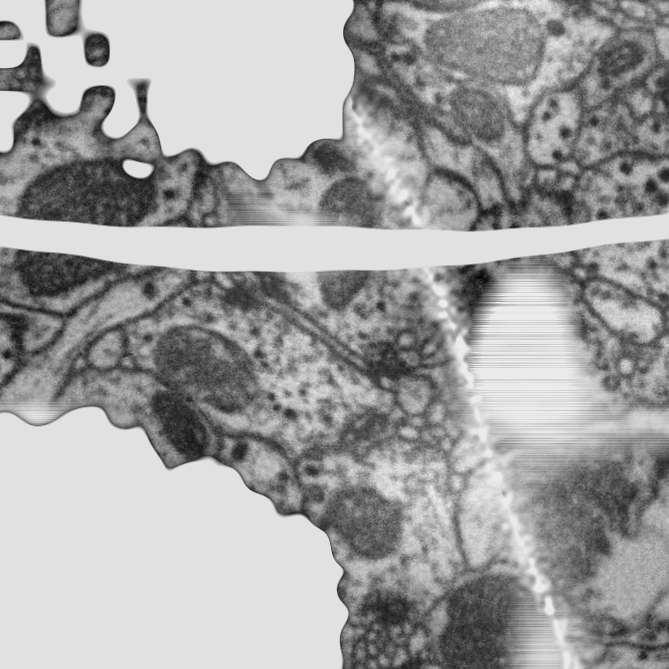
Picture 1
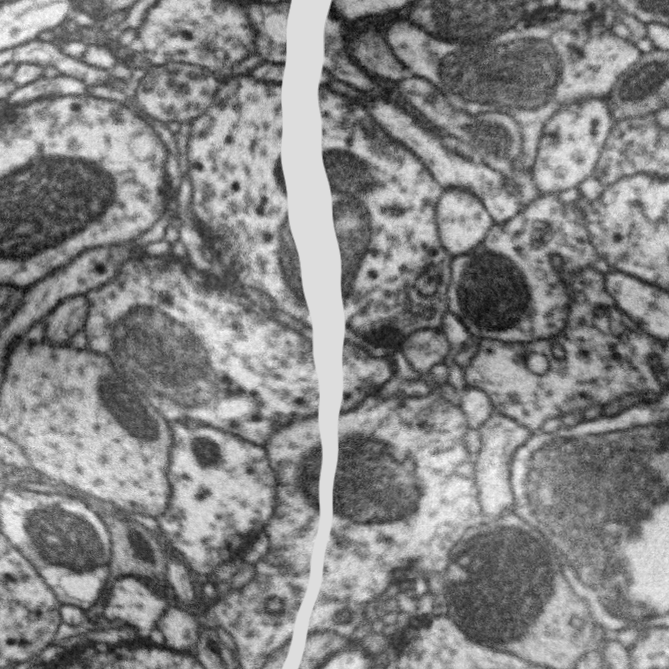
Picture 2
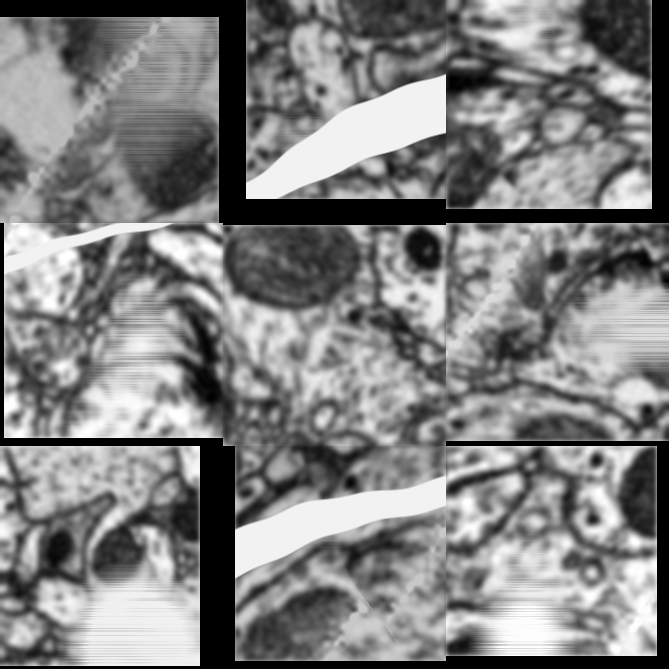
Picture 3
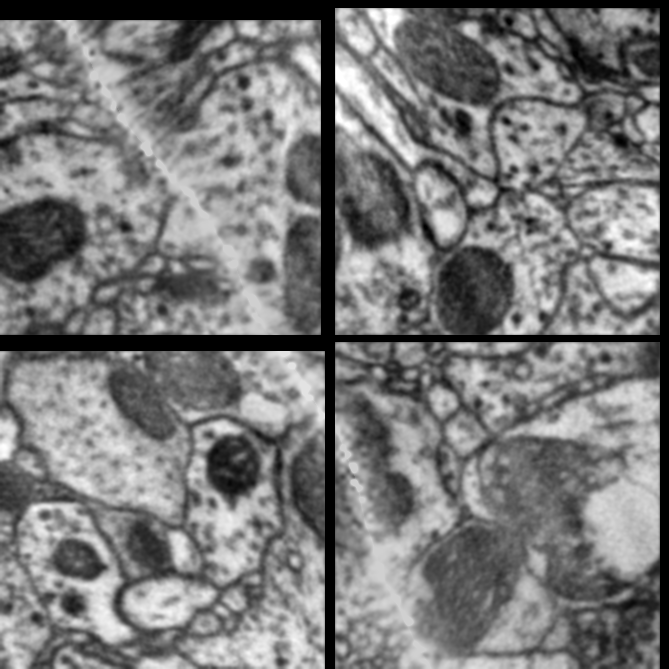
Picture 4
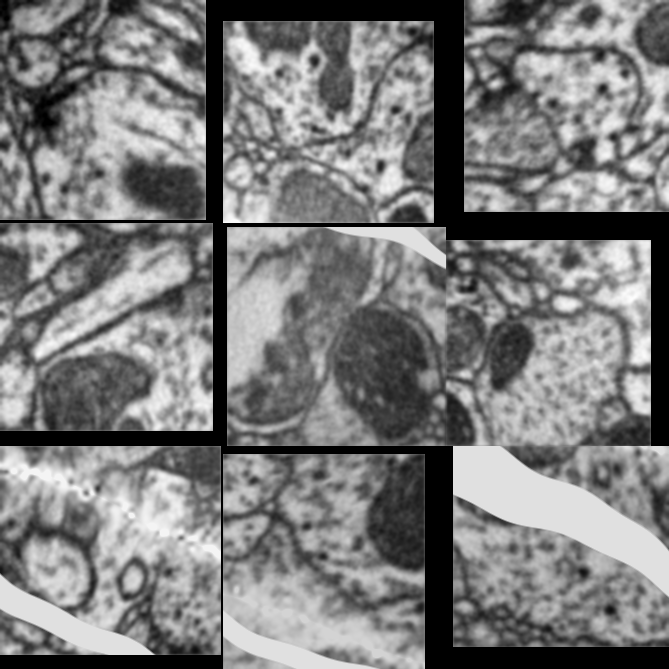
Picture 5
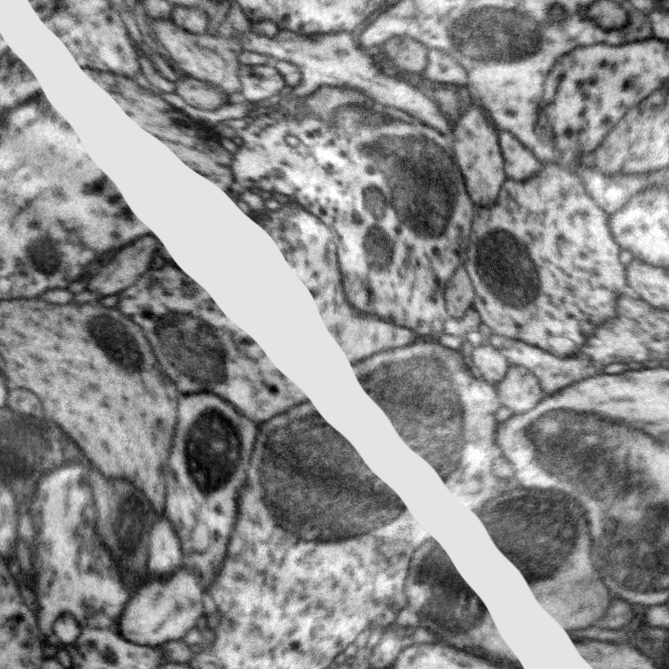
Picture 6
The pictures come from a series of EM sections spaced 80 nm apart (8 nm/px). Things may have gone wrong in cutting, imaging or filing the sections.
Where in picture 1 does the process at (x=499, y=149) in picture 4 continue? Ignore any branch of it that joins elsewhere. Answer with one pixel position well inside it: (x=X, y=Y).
(x=550, y=137)

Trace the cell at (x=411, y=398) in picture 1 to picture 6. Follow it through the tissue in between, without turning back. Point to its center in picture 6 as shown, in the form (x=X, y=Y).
(x=459, y=296)

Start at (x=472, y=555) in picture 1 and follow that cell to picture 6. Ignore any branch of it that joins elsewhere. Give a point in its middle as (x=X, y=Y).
(x=521, y=390)

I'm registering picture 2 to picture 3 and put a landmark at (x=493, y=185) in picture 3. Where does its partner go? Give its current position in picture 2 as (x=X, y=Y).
(x=94, y=405)

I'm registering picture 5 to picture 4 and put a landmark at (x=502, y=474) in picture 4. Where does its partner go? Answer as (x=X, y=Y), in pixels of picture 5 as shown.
(x=350, y=259)

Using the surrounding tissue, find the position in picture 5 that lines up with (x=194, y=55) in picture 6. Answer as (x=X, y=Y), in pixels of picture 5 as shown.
(x=41, y=19)

